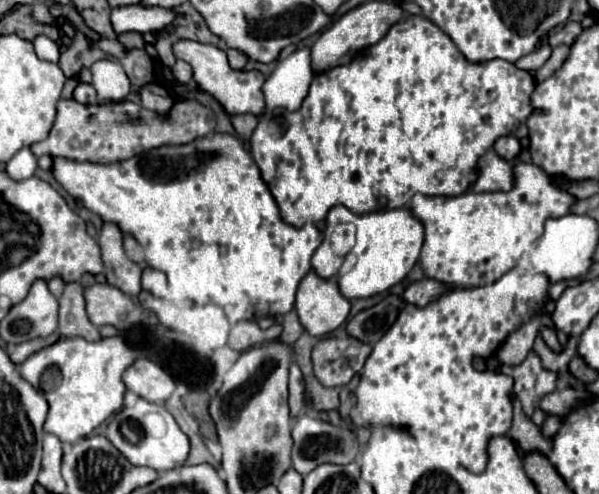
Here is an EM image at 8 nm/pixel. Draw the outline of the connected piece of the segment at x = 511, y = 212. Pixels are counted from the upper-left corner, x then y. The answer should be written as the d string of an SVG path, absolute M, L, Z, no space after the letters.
M516 163L516 183L512 191L474 193L458 197L414 195L410 207L426 227L426 239L420 255L424 275L450 287L476 287L492 283L516 265L516 259L542 237L544 221L550 215L564 215L578 199L560 191L552 179L538 167Z

